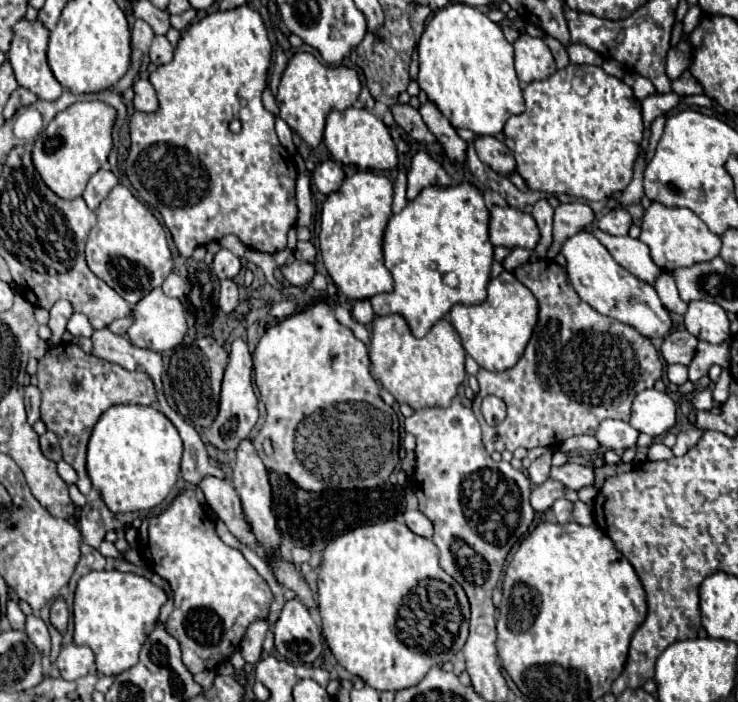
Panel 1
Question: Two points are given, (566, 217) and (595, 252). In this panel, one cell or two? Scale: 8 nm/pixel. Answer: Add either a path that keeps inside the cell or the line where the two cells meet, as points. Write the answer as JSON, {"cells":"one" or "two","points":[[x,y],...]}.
{"cells":"two","points":[[561,252],[562,246],[564,245],[564,242],[568,240],[568,238],[575,236],[578,232],[590,230]]}

